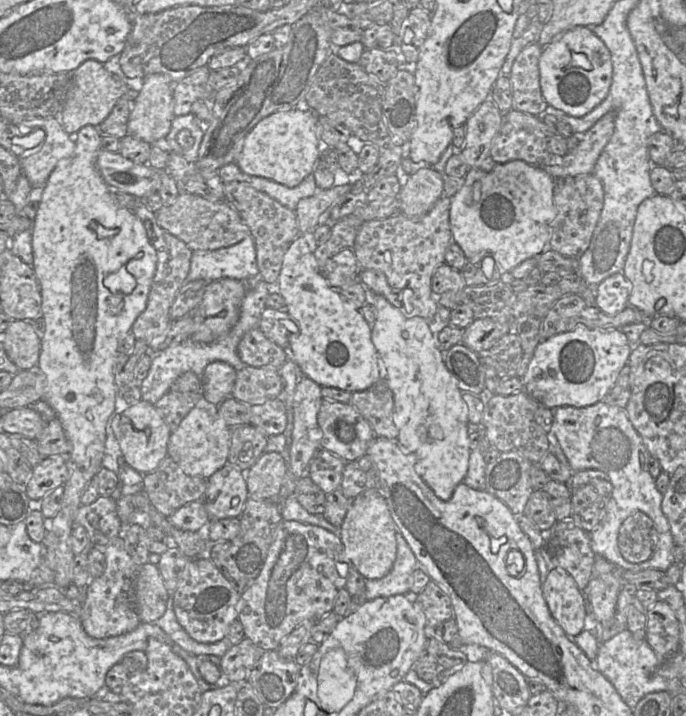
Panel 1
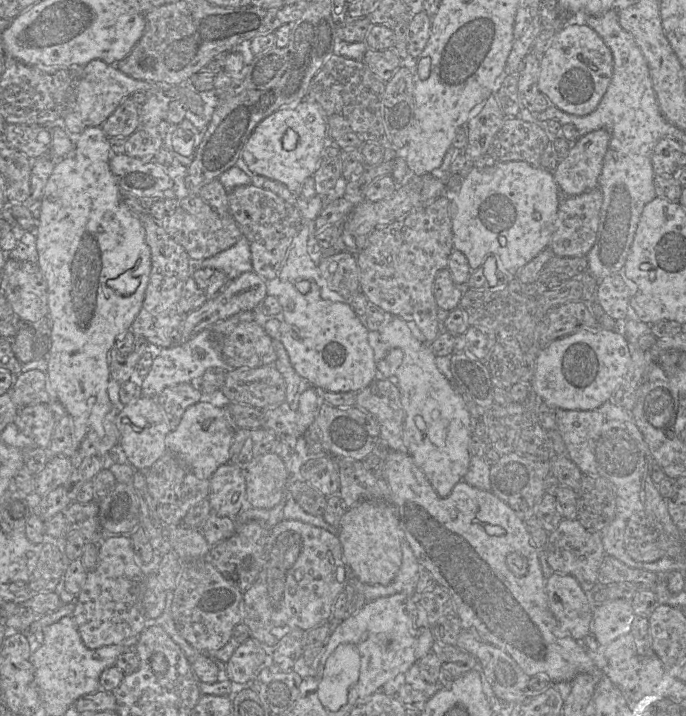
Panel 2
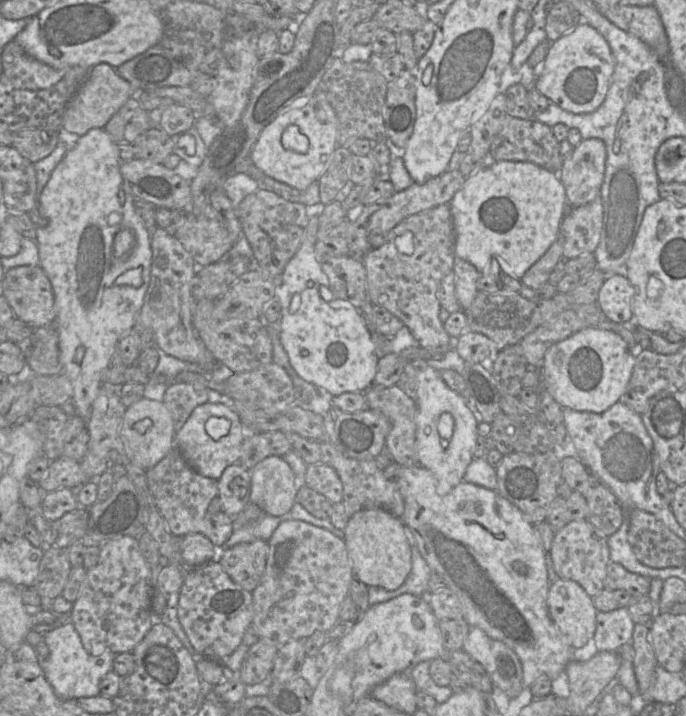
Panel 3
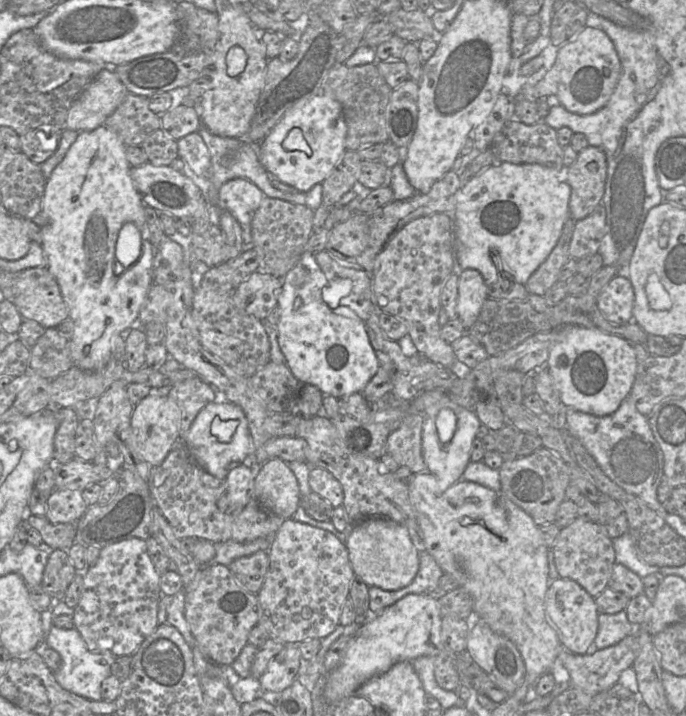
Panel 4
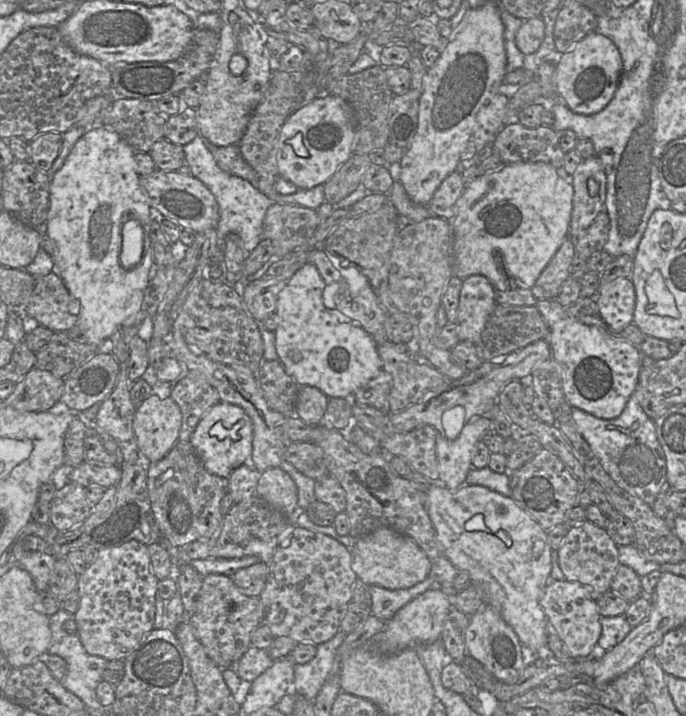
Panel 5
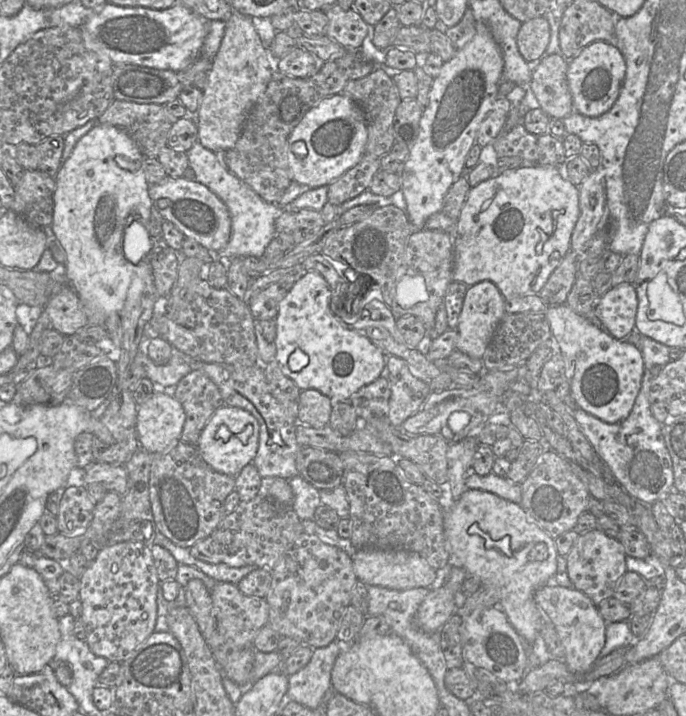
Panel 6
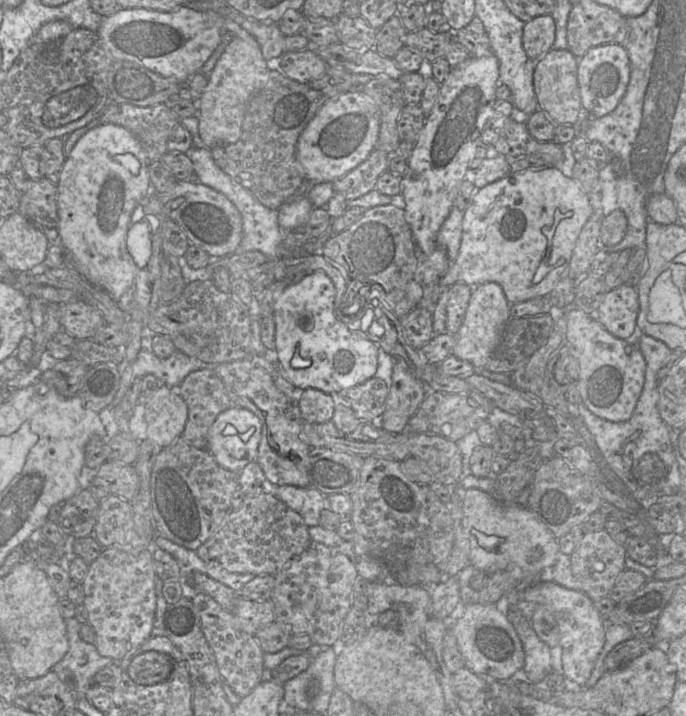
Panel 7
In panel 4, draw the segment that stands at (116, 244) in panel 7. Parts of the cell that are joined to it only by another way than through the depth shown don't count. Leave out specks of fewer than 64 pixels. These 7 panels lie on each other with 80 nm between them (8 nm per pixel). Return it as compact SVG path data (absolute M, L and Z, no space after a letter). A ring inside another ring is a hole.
M106 126L79 133L63 160L52 171L46 182L42 200L42 214L48 223L41 228L42 248L47 268L56 279L68 308L72 325L70 350L75 366L83 370L103 367L112 359L112 343L126 329L137 326L138 314L150 284L155 249L149 238L145 221L145 204L131 177L131 166L126 158L126 145L117 133ZM131 222L141 234L140 257L133 265L122 267L115 257L121 227Z

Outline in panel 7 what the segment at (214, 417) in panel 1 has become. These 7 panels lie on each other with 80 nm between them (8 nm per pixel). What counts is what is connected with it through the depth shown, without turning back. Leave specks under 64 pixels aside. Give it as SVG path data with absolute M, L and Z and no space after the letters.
M232 406L220 413L210 427L207 450L221 467L240 474L248 463L256 461L261 432L261 421L253 412L246 408Z

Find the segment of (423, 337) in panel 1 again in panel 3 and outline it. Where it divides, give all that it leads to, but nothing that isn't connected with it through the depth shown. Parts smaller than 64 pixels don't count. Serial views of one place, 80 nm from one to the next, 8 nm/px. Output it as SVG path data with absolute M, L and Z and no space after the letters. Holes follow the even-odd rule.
M407 361L397 384L416 404L415 448L418 464L433 474L436 480L436 492L445 496L463 481L465 472L474 459L473 452L477 439L477 426L481 422L478 415L467 407L463 399L443 381L440 370L426 362ZM449 413L454 419L453 434L449 440L443 440L437 424L441 414Z

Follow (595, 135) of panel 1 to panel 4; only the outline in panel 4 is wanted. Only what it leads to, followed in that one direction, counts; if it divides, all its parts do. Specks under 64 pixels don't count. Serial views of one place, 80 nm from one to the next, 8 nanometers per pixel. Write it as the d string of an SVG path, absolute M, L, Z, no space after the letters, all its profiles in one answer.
M588 145L577 153L575 162L565 169L565 182L571 188L569 216L575 221L585 218L602 203L606 181L606 167L605 153L598 147Z

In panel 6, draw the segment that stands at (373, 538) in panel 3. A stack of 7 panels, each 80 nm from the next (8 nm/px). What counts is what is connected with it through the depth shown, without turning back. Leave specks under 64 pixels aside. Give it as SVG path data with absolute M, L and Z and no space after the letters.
M359 549L351 557L357 579L366 586L406 590L428 588L436 578L435 570L418 553L405 550Z

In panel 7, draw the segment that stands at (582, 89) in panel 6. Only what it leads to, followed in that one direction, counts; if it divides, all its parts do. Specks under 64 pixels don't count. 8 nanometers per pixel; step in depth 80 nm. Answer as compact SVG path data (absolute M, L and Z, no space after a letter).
M606 44L591 48L578 60L577 81L586 115L600 118L612 112L624 96L630 80L630 62L623 45Z

